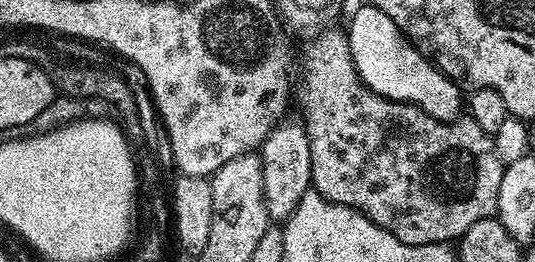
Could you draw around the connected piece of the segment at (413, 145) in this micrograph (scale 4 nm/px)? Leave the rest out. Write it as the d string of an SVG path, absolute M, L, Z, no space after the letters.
M341 28L327 29L320 37L312 36L311 46L303 53L303 69L307 74L303 77L303 89L307 92L307 98L303 101L302 124L307 131L309 139L309 155L311 156L311 184L314 192L322 194L327 201L336 201L339 205L348 205L351 209L365 214L373 223L377 223L385 231L389 231L401 243L410 245L437 245L440 243L451 243L463 236L468 226L486 217L496 208L495 200L498 198L498 188L501 185L504 159L499 158L495 150L492 134L481 131L477 123L470 116L463 115L451 121L442 121L427 114L418 105L407 101L391 101L389 98L373 92L358 75L355 69L354 59L351 57L348 34Z

